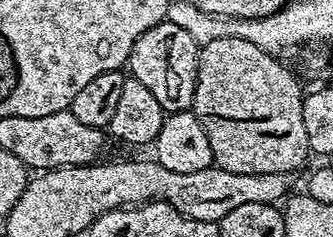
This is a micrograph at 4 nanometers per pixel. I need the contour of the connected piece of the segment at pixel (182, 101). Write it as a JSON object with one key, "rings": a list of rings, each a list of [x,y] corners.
{"rings":[[[166,19],[137,38],[129,61],[130,75],[157,97],[164,113],[186,112],[195,102],[199,50],[200,45],[195,43],[189,30],[181,30],[181,26],[173,26],[173,22]]]}

